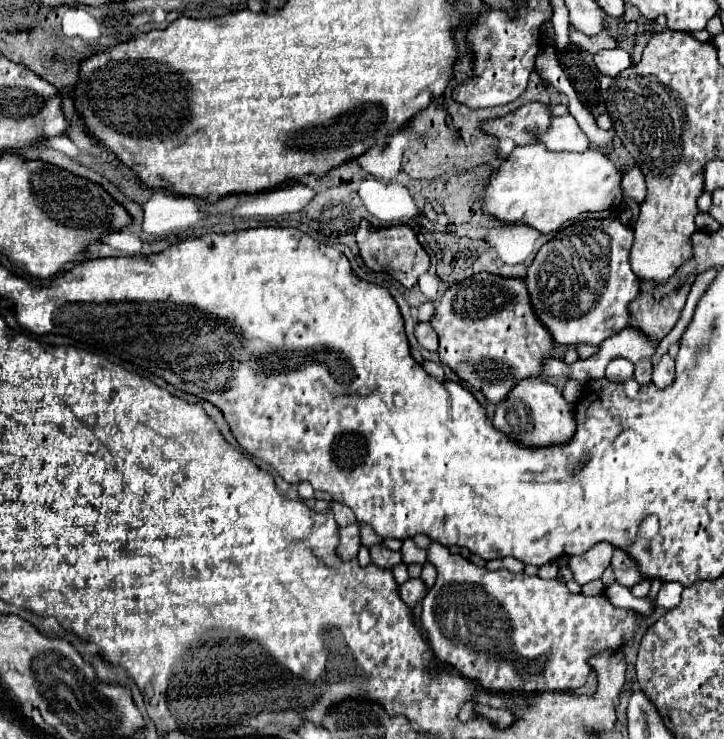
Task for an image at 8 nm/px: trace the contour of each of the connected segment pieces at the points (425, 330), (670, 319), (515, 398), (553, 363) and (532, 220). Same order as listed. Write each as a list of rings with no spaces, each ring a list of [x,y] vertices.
[[[418,323],[416,325],[416,339],[418,339],[420,347],[424,347],[428,351],[436,351],[438,349],[438,335],[432,329],[430,323]]]
[[[686,281],[684,287],[674,291],[672,295],[666,295],[662,301],[652,301],[652,293],[642,289],[642,295],[630,305],[630,311],[634,315],[632,327],[642,329],[646,335],[654,339],[662,339],[678,321],[680,311],[684,307],[686,295],[690,291],[692,281]]]
[[[526,379],[510,391],[504,403],[496,407],[492,425],[524,447],[556,447],[568,443],[574,437],[574,405],[566,403],[562,393],[546,379]]]
[[[544,359],[544,373],[546,377],[562,377],[566,375],[568,377],[568,365],[560,359]]]
[[[532,143],[516,147],[502,159],[474,195],[484,215],[502,223],[530,225],[548,235],[580,213],[616,207],[622,199],[620,179],[620,167],[592,147],[586,153],[556,153],[548,151],[542,143]]]

